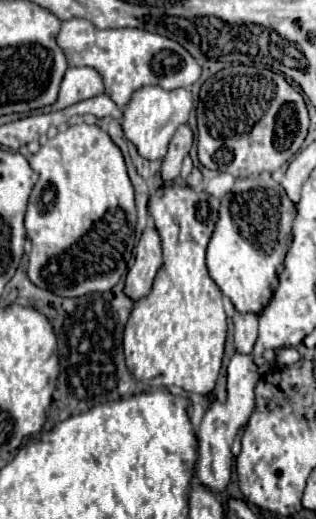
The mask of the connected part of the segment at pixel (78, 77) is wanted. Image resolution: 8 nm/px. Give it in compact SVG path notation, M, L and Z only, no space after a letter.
M69 67L59 89L59 99L53 105L43 107L33 113L51 113L51 111L61 111L69 105L75 105L79 101L91 99L95 95L103 93L103 79L101 75L91 69L91 67Z

